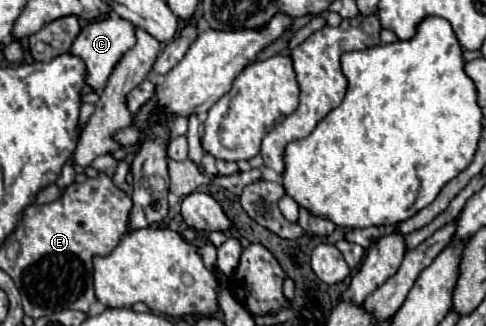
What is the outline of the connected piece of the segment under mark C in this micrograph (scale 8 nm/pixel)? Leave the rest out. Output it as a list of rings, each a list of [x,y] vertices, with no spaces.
[[[107,17],[107,19],[101,19],[97,23],[89,23],[79,33],[79,37],[75,39],[75,43],[71,47],[71,55],[77,55],[79,59],[83,59],[83,63],[85,63],[85,83],[95,93],[99,93],[105,87],[107,77],[111,75],[111,71],[117,65],[117,61],[121,59],[121,55],[125,51],[129,51],[133,47],[133,43],[135,43],[135,27],[129,21]]]

